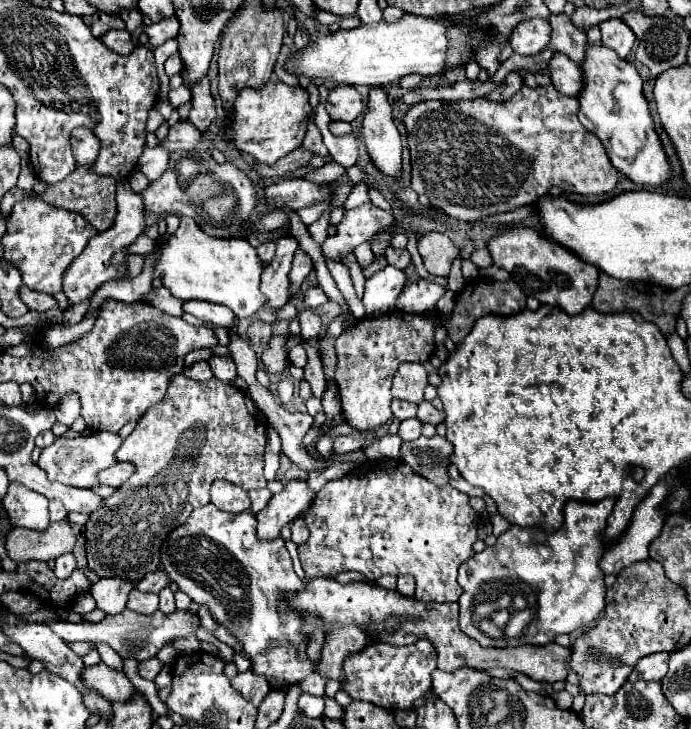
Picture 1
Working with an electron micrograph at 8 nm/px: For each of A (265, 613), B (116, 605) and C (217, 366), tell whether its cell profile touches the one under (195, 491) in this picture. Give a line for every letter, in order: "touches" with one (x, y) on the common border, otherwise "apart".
A: touches (175, 528)
B: touches (119, 578)
C: touches (223, 381)

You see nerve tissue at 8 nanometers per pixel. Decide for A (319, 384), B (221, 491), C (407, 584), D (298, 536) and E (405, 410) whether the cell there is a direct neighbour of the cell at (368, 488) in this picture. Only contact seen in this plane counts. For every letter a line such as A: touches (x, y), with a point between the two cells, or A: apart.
A: apart
B: apart
C: touches (413, 578)
D: touches (308, 531)
E: apart

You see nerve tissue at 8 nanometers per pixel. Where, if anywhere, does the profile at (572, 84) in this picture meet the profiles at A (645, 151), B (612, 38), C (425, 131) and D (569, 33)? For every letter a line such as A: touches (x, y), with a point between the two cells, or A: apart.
A: touches (583, 80)
B: apart
C: touches (563, 94)
D: touches (569, 58)

